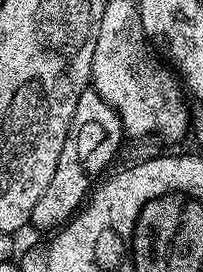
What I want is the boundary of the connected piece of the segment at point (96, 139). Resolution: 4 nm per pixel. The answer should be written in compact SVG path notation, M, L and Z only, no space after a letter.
M95 89L84 91L82 97L78 97L78 109L74 109L74 117L66 133L66 145L62 145L62 157L58 157L58 169L54 169L54 177L50 177L46 193L42 193L42 197L38 197L38 205L34 205L31 226L51 232L66 223L84 205L97 180L109 170L107 167L119 153L120 142L125 142L125 139L118 113Z

